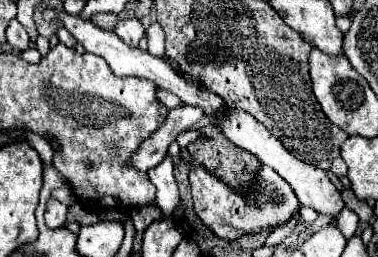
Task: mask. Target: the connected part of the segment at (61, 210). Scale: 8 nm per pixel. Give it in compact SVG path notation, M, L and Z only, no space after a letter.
M50 197L48 203L46 203L46 213L44 213L46 227L50 227L50 229L62 227L64 219L66 219L66 213L68 213L68 207L64 203L60 203L60 201L56 201L56 199Z

